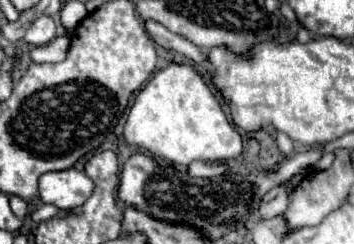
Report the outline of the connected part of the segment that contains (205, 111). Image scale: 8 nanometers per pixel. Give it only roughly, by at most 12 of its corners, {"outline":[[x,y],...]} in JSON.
{"outline":[[191,66],[137,92],[127,144],[181,166],[231,160],[239,132]]}

